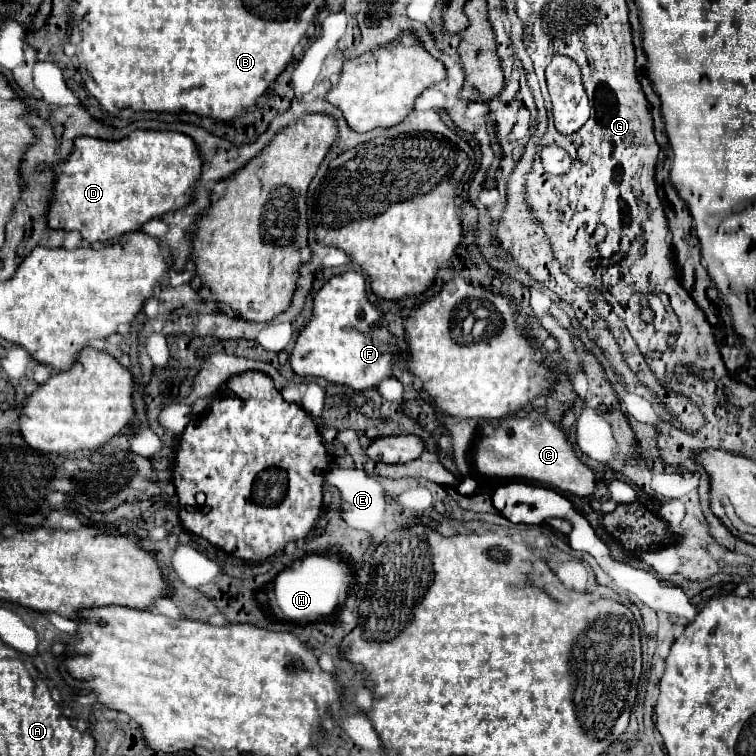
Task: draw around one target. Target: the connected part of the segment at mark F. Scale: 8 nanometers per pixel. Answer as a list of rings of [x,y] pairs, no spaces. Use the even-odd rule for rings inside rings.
[[[346,271],[340,275],[334,275],[326,285],[316,293],[314,297],[314,309],[310,323],[302,329],[300,337],[296,339],[294,351],[290,355],[292,369],[298,375],[312,375],[312,377],[324,377],[332,383],[348,385],[354,391],[366,391],[378,387],[384,379],[392,377],[392,367],[398,359],[398,347],[396,347],[396,335],[388,331],[388,323],[384,321],[384,313],[368,301],[366,295],[366,279],[356,271]]]

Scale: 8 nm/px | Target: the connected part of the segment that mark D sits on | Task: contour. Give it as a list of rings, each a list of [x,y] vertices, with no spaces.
[[[134,131],[122,141],[78,137],[74,145],[76,149],[72,151],[72,155],[56,165],[58,173],[54,189],[54,207],[48,213],[48,225],[66,231],[80,231],[82,237],[90,243],[114,241],[118,237],[124,237],[126,233],[140,231],[142,225],[154,217],[184,209],[192,201],[196,183],[202,175],[202,161],[198,149],[194,149],[194,141],[190,141],[190,137],[186,137],[184,133]]]

